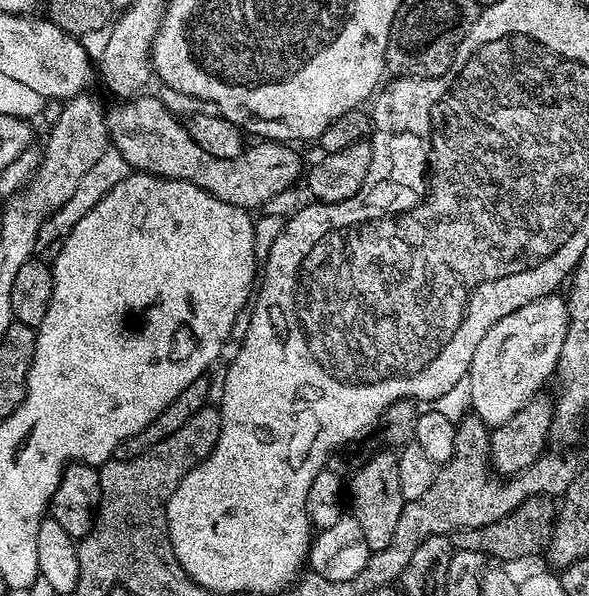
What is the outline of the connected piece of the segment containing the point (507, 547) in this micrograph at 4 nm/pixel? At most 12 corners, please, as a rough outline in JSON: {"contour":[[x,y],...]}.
{"contour":[[524,499],[504,519],[449,534],[462,555],[518,561],[547,548],[556,501]]}

